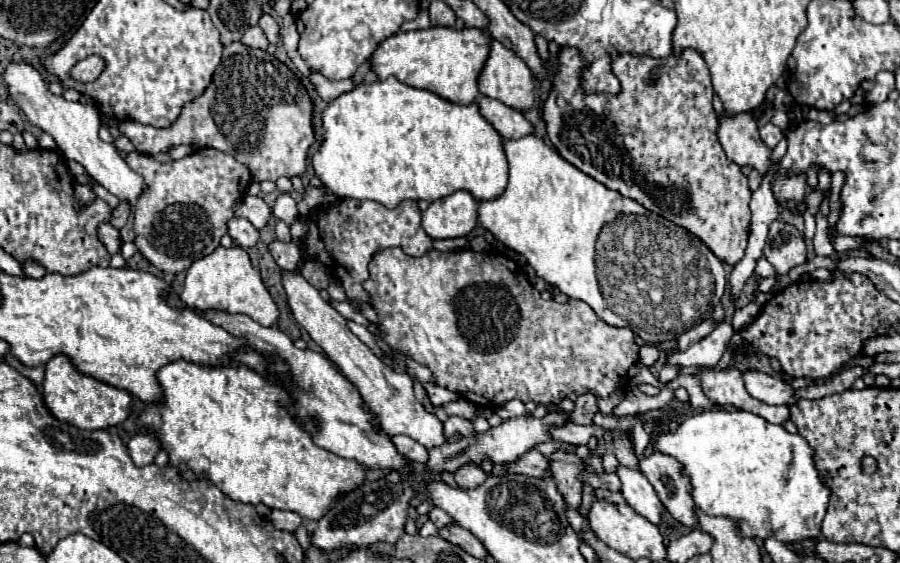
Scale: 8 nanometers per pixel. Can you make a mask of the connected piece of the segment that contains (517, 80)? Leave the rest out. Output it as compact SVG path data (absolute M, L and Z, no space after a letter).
M493 41L489 59L479 75L479 91L515 111L525 111L535 105L533 89L529 67L499 41Z

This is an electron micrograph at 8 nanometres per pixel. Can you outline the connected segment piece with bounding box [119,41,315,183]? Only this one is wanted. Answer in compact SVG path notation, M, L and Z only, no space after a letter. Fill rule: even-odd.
M235 41L235 43L229 43L229 45L223 47L223 57L221 57L219 67L215 69L215 75L213 75L211 85L205 89L205 93L203 93L201 97L197 97L197 101L191 101L189 105L183 107L181 117L179 117L169 129L155 129L155 127L149 127L149 125L137 125L135 121L123 121L123 123L119 123L119 133L125 135L125 137L129 137L131 143L135 145L135 149L137 149L139 153L145 153L145 155L155 155L155 153L159 153L159 151L169 151L171 147L191 145L191 143L195 143L197 147L213 147L213 149L225 151L225 153L229 153L229 155L235 155L237 161L241 161L243 165L247 165L249 171L253 173L253 181L259 181L259 183L261 183L261 181L265 181L265 179L275 181L277 177L283 177L283 175L285 175L285 177L293 177L293 175L301 175L301 173L305 171L307 151L309 151L311 143L315 141L313 127L311 127L311 111L313 111L313 103L311 103L311 99L309 99L309 95L307 95L303 83L299 81L299 77L297 77L293 71L289 71L289 69L287 69L279 59L275 59L271 53L261 51L261 49L251 49L251 47L243 45L241 41Z

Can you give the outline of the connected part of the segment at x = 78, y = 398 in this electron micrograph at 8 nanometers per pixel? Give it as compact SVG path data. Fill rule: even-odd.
M55 355L45 365L45 381L43 381L43 397L49 411L65 423L71 423L79 429L95 431L109 429L113 425L123 423L131 413L131 395L123 389L111 387L91 375L81 373L67 355Z

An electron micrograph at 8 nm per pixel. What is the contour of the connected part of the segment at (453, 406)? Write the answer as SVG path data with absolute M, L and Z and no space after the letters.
M459 399L459 401L451 402L442 406L448 416L460 416L465 419L471 419L475 415L475 405L467 399Z

